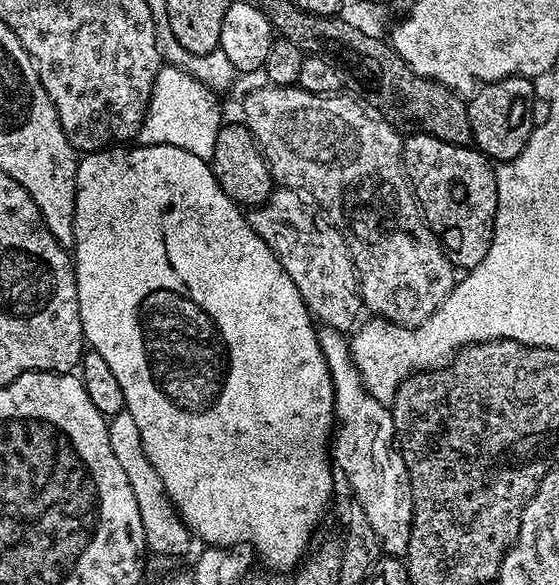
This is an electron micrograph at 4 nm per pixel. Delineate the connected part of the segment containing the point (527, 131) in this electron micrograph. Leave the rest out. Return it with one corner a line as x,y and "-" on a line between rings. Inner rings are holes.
510,75
492,83
484,83
470,96
467,103
469,125
474,146
491,161
506,161
525,149
527,139
533,130
529,122
531,102
537,98
537,91
530,78

